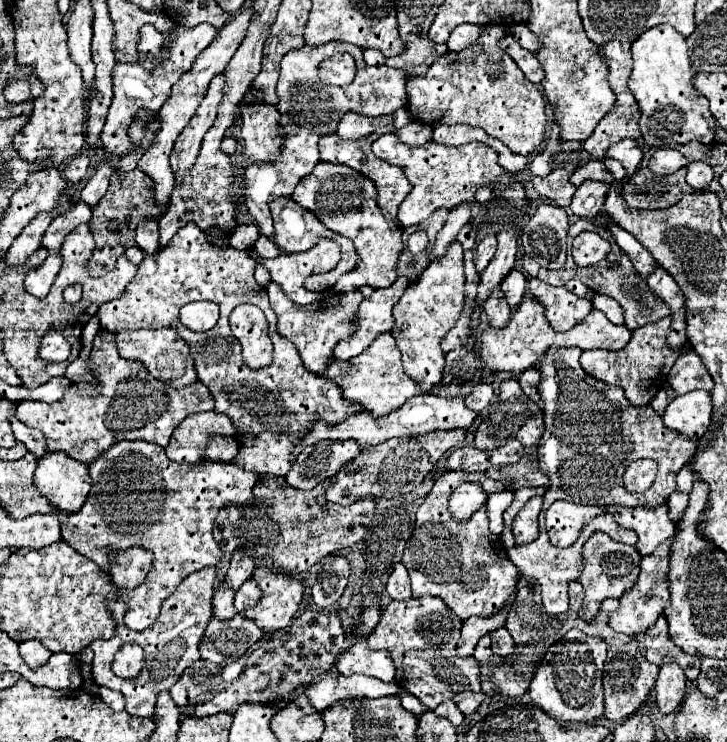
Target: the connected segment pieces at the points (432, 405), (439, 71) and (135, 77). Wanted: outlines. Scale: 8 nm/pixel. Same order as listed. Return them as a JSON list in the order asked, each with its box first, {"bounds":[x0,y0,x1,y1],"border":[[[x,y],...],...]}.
[{"bounds":[295,395,477,455],"border":[[[417,395],[411,397],[407,403],[403,403],[403,407],[399,407],[399,411],[393,411],[391,415],[385,417],[373,417],[369,411],[363,413],[355,413],[351,415],[347,421],[329,427],[327,423],[317,421],[313,431],[307,433],[307,439],[303,439],[303,443],[299,447],[295,447],[295,455],[299,455],[307,445],[315,445],[323,439],[331,439],[331,441],[339,441],[339,439],[355,439],[359,441],[361,451],[371,447],[371,445],[379,445],[387,439],[393,437],[409,437],[409,435],[425,435],[429,431],[441,431],[441,429],[467,429],[471,427],[471,423],[475,421],[477,413],[473,413],[471,409],[465,407],[463,399],[443,399],[437,395]]]},{"bounds":[407,25,545,155],"border":[[[485,25],[483,35],[465,51],[459,53],[445,53],[439,57],[425,75],[415,75],[407,79],[407,111],[413,121],[427,123],[431,127],[437,127],[439,123],[445,125],[471,125],[481,127],[489,137],[499,139],[505,143],[513,153],[519,155],[531,155],[541,141],[545,139],[545,99],[539,93],[539,89],[525,79],[525,75],[515,67],[515,61],[509,59],[505,51],[499,49],[499,39],[505,37],[505,29],[501,25]]]},{"bounds":[101,23,217,157],"border":[[[201,23],[197,25],[195,29],[187,29],[187,27],[175,27],[171,37],[173,37],[173,43],[171,43],[171,49],[169,51],[163,51],[163,35],[153,27],[153,25],[143,25],[139,34],[140,40],[138,43],[138,49],[141,54],[145,55],[161,55],[161,63],[155,71],[145,71],[141,65],[133,65],[133,63],[115,63],[113,67],[113,91],[115,91],[115,97],[113,97],[113,103],[111,103],[111,109],[109,109],[109,115],[107,115],[107,123],[105,123],[105,129],[103,129],[103,135],[101,135],[101,143],[103,143],[103,151],[111,157],[119,157],[119,155],[125,155],[127,151],[131,151],[135,145],[129,141],[129,135],[127,135],[127,129],[135,117],[135,113],[139,109],[147,109],[151,113],[157,113],[161,109],[161,105],[165,103],[165,99],[171,95],[171,87],[179,81],[179,77],[183,73],[187,73],[193,65],[193,61],[197,59],[197,55],[209,47],[209,43],[213,41],[217,29],[209,23]]]}]

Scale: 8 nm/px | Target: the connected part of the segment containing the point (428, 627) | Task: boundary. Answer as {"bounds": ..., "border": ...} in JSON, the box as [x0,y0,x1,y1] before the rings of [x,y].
{"bounds":[367,595,485,717],"border":[[[431,595],[413,597],[409,601],[391,601],[379,625],[367,637],[367,647],[385,649],[395,661],[395,683],[413,693],[431,711],[451,699],[459,711],[469,717],[485,699],[479,679],[479,661],[475,657],[459,657],[455,653],[463,621],[439,599]]]}

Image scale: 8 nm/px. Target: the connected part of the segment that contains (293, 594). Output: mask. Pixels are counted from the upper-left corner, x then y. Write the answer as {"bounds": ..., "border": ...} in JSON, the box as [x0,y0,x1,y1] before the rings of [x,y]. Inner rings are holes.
{"bounds":[243,567,303,633],"border":[[[267,567],[255,569],[252,578],[262,590],[263,597],[255,607],[245,609],[243,617],[253,619],[267,633],[285,629],[303,601],[303,583],[287,573],[276,573]]]}

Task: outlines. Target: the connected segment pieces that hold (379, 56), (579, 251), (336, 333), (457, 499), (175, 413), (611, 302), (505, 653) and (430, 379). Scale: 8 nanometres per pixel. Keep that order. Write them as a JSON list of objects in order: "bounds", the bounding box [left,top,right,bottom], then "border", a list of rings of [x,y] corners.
[{"bounds":[363,48,386,66],"border":[[[373,48],[365,49],[363,51],[363,57],[364,61],[371,66],[381,66],[384,65],[386,61],[381,51]]]},{"bounds":[573,233,609,267],"border":[[[579,233],[573,241],[573,259],[577,265],[587,267],[595,261],[601,261],[609,253],[609,241],[601,239],[595,233]]]},{"bounds":[267,283,363,373],"border":[[[269,283],[267,293],[269,293],[271,309],[277,313],[277,319],[279,319],[277,331],[281,335],[285,335],[297,347],[307,371],[321,373],[327,367],[327,363],[331,361],[331,357],[333,357],[333,347],[341,339],[351,335],[351,325],[353,325],[357,307],[363,301],[363,295],[359,291],[337,293],[337,295],[327,295],[319,303],[297,305],[291,299],[287,299],[285,291],[277,283]]]},{"bounds":[449,483,487,521],"border":[[[463,483],[455,489],[455,493],[449,499],[449,511],[455,519],[465,521],[469,515],[473,515],[483,503],[487,501],[487,495],[477,483]]]},{"bounds":[17,331,215,465],"border":[[[109,331],[97,333],[89,357],[89,371],[95,375],[99,389],[85,381],[71,383],[65,391],[65,397],[57,403],[47,405],[39,401],[21,401],[17,405],[19,421],[45,433],[49,453],[63,451],[71,459],[77,459],[85,465],[95,461],[103,451],[123,439],[137,439],[167,447],[173,429],[187,415],[213,411],[215,407],[213,395],[201,381],[183,389],[173,389],[165,383],[159,383],[157,379],[151,379],[139,361],[121,359],[115,347],[115,335]]]},{"bounds":[591,295,625,325],"border":[[[595,295],[593,299],[591,299],[591,303],[593,303],[593,307],[595,309],[599,309],[599,311],[603,311],[615,325],[625,325],[625,317],[623,317],[623,309],[621,309],[621,305],[615,301],[615,299],[611,299],[611,297],[607,297],[607,295]]]},{"bounds":[489,627,513,657],"border":[[[505,627],[489,633],[491,635],[491,649],[499,657],[509,657],[513,655],[513,639]]]},{"bounds":[391,241,463,393],"border":[[[455,241],[445,257],[433,261],[417,281],[409,285],[401,301],[393,309],[395,327],[391,335],[397,339],[397,345],[403,355],[405,373],[421,385],[421,393],[429,393],[441,381],[445,353],[441,349],[441,339],[457,323],[463,309],[463,247]]]}]

